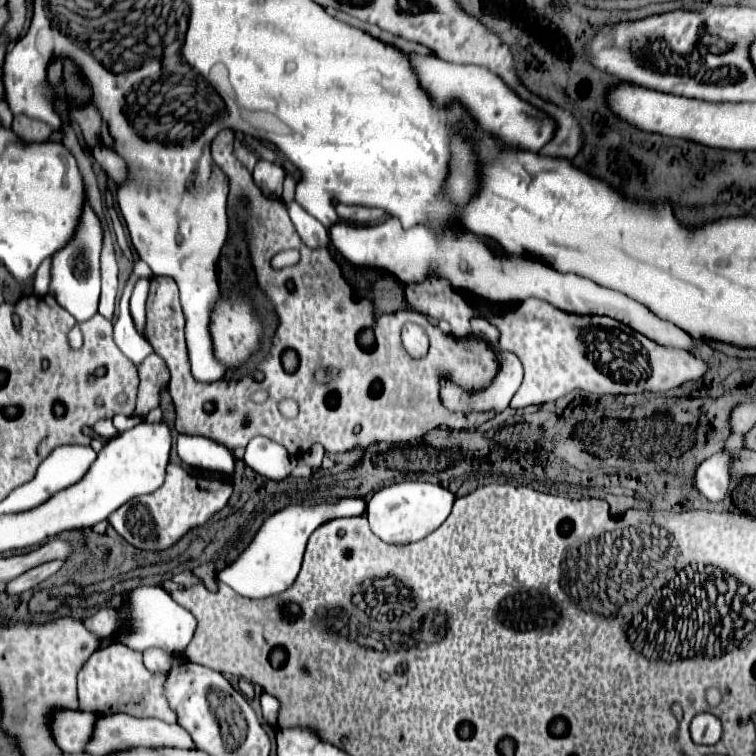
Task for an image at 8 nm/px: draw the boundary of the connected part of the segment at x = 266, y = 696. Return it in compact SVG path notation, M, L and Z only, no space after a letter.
M262 693L262 715L268 723L276 723L276 711L280 711L280 701L270 693Z

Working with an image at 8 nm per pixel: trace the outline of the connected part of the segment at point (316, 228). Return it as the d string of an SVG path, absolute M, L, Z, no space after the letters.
M288 203L286 205L288 209L288 215L298 231L298 235L302 237L302 241L308 245L308 247L326 247L328 245L328 231L326 227L308 215L308 211L298 205L298 203Z

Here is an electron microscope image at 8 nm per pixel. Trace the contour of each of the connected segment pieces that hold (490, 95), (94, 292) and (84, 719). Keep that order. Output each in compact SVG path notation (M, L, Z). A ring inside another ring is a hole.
M410 53L410 59L414 63L414 69L418 71L418 79L422 87L432 95L436 103L450 103L450 99L458 99L466 105L470 115L474 115L474 121L480 123L484 131L490 131L502 139L502 143L514 145L514 149L526 149L526 151L540 151L548 141L552 141L556 133L556 123L546 113L538 113L536 107L532 107L528 101L522 101L518 93L514 93L498 75L494 75L488 67L478 65L458 65L458 63L446 63L438 57L426 57Z
M86 203L82 221L78 227L76 237L54 255L52 263L52 281L50 281L50 295L78 321L90 319L98 311L98 297L100 297L100 249L102 249L102 229L100 221Z
M54 711L54 739L66 753L84 753L86 743L92 739L98 715L84 711Z

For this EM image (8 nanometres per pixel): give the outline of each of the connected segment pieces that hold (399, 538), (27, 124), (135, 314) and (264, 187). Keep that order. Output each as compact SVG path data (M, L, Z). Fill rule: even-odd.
M402 481L384 487L374 493L366 505L366 515L370 519L370 529L386 543L404 545L412 541L420 541L428 533L432 533L448 515L454 503L454 495L442 485L420 483L420 481Z
M24 115L14 117L12 131L14 131L22 141L28 141L28 143L46 141L46 139L50 139L50 135L52 135L52 129L50 129L48 123L42 123L42 121L24 117Z
M140 279L130 295L130 315L132 315L132 321L134 321L134 327L136 331L142 335L144 333L144 325L146 325L146 313L144 313L144 307L146 307L146 295L148 295L148 281L146 279Z
M260 159L254 169L254 183L260 187L262 195L268 199L278 199L282 195L282 181L286 173L282 167L276 167L274 163Z

